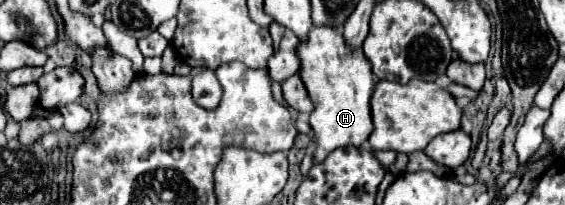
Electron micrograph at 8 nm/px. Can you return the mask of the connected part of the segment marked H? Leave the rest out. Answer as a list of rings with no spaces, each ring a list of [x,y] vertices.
[[[311,28],[309,40],[299,44],[299,60],[301,60],[301,80],[315,104],[315,110],[309,116],[309,124],[313,130],[313,162],[321,162],[331,150],[355,146],[361,148],[371,134],[371,110],[369,100],[373,92],[373,76],[371,64],[363,56],[361,48],[351,50],[345,46],[345,40],[337,28]]]

